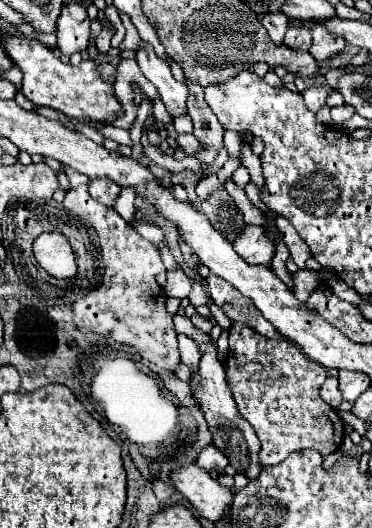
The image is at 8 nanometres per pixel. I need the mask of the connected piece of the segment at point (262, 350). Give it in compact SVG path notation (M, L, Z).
M235 321L229 331L229 357L225 363L227 383L243 419L255 429L261 441L261 465L271 467L287 455L303 449L315 449L323 457L335 453L345 437L343 421L337 411L323 403L319 387L327 379L325 367L307 359L287 339L265 339L245 323Z

